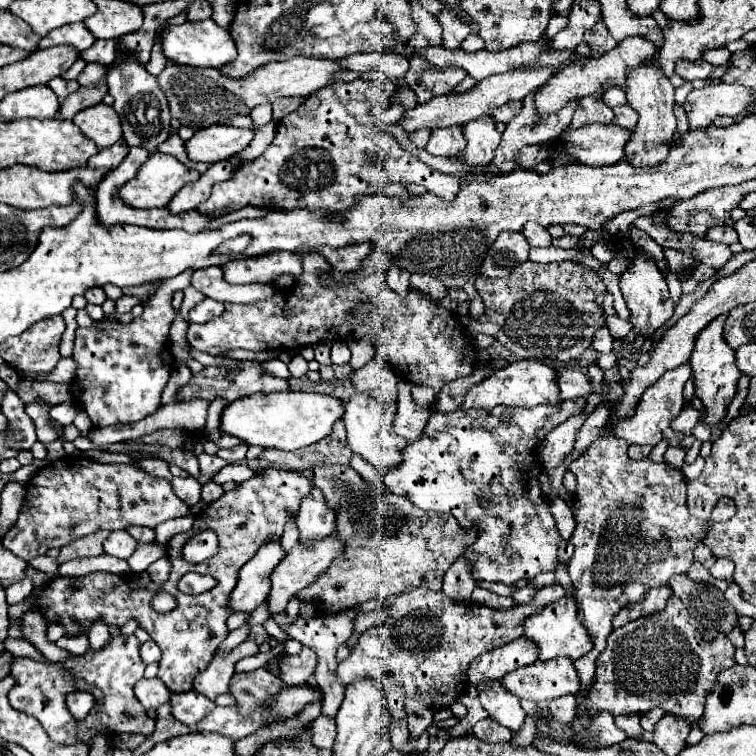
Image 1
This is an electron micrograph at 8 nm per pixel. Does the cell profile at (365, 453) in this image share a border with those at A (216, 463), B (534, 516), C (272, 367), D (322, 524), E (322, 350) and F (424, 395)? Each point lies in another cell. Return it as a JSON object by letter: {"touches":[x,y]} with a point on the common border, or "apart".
{"A":"apart","B":{"touches":[401,462]},"C":"apart","D":"apart","E":"apart","F":"apart"}

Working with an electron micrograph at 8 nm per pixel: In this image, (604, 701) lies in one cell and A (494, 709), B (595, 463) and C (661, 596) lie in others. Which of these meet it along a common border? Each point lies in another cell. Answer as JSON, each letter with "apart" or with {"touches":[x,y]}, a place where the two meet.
{"A":"apart","B":{"touches":[595,668]},"C":{"touches":[644,616]}}

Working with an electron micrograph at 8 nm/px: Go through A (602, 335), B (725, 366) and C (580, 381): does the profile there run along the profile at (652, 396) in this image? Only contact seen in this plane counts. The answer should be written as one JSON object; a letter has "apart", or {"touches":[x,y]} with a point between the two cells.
{"A":"apart","B":{"touches":[691,369]},"C":"apart"}

